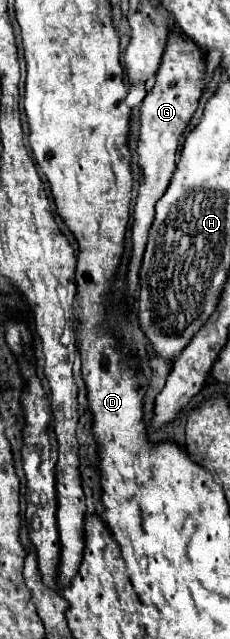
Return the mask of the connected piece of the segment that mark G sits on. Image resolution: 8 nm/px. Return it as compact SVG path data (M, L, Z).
M171 24L169 42L167 42L167 48L161 58L161 66L155 76L155 86L149 90L141 106L141 136L139 136L137 152L139 152L139 166L143 172L143 182L139 186L139 196L135 202L133 256L131 256L129 274L127 274L129 302L135 300L137 272L141 266L143 252L145 252L147 234L149 234L149 228L155 216L155 202L163 196L175 172L175 156L177 156L179 138L183 136L185 128L189 126L199 106L199 98L203 94L203 78L205 78L205 52L191 38L183 36L177 24Z

